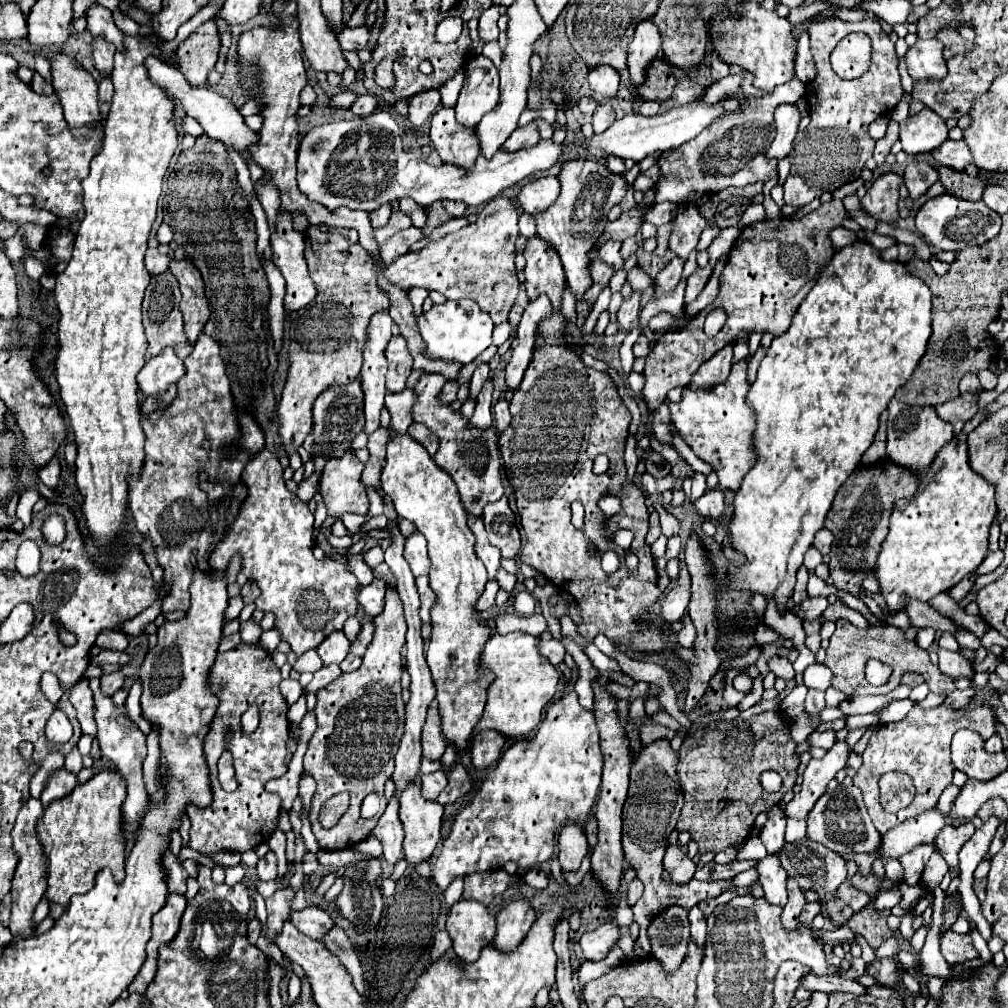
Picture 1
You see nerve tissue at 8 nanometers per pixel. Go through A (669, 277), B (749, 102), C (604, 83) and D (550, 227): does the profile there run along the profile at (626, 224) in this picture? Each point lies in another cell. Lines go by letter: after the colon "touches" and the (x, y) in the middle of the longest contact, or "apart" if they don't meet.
A: apart
B: touches (654, 194)
C: apart
D: touches (601, 234)

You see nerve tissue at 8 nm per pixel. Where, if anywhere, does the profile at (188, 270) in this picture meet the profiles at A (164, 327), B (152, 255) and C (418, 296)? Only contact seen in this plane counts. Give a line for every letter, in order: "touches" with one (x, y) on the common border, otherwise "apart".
A: touches (179, 306)
B: touches (169, 261)
C: apart

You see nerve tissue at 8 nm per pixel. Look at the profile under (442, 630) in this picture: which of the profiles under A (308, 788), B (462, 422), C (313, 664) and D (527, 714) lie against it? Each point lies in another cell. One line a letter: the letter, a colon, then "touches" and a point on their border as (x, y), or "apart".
A: apart
B: touches (453, 483)
C: apart
D: touches (492, 681)

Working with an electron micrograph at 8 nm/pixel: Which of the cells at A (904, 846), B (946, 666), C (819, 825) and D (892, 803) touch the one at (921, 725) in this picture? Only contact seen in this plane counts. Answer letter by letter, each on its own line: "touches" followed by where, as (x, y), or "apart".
A: touches (908, 820)
B: apart
C: touches (867, 810)
D: touches (879, 791)

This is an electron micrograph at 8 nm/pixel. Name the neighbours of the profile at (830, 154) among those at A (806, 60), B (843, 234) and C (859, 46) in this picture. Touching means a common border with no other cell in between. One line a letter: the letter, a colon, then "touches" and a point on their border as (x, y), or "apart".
A: touches (812, 58)
B: apart
C: touches (869, 58)

